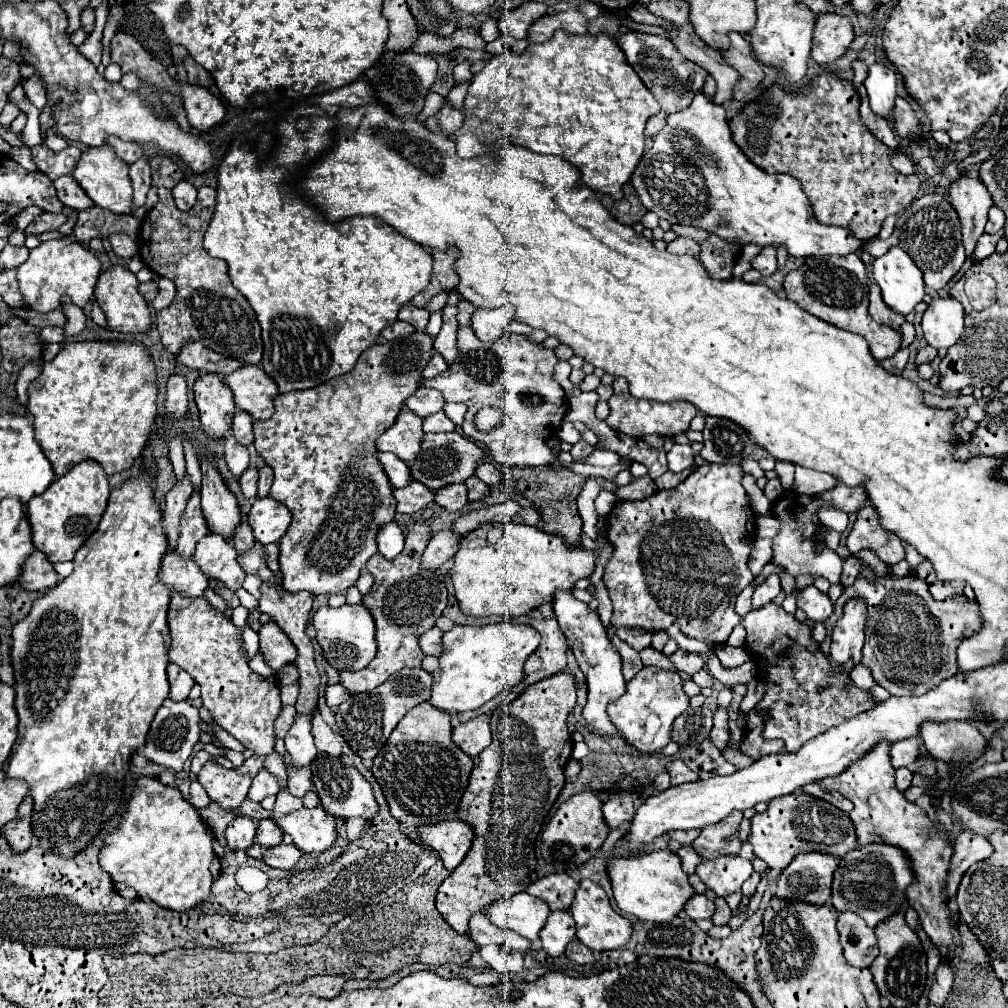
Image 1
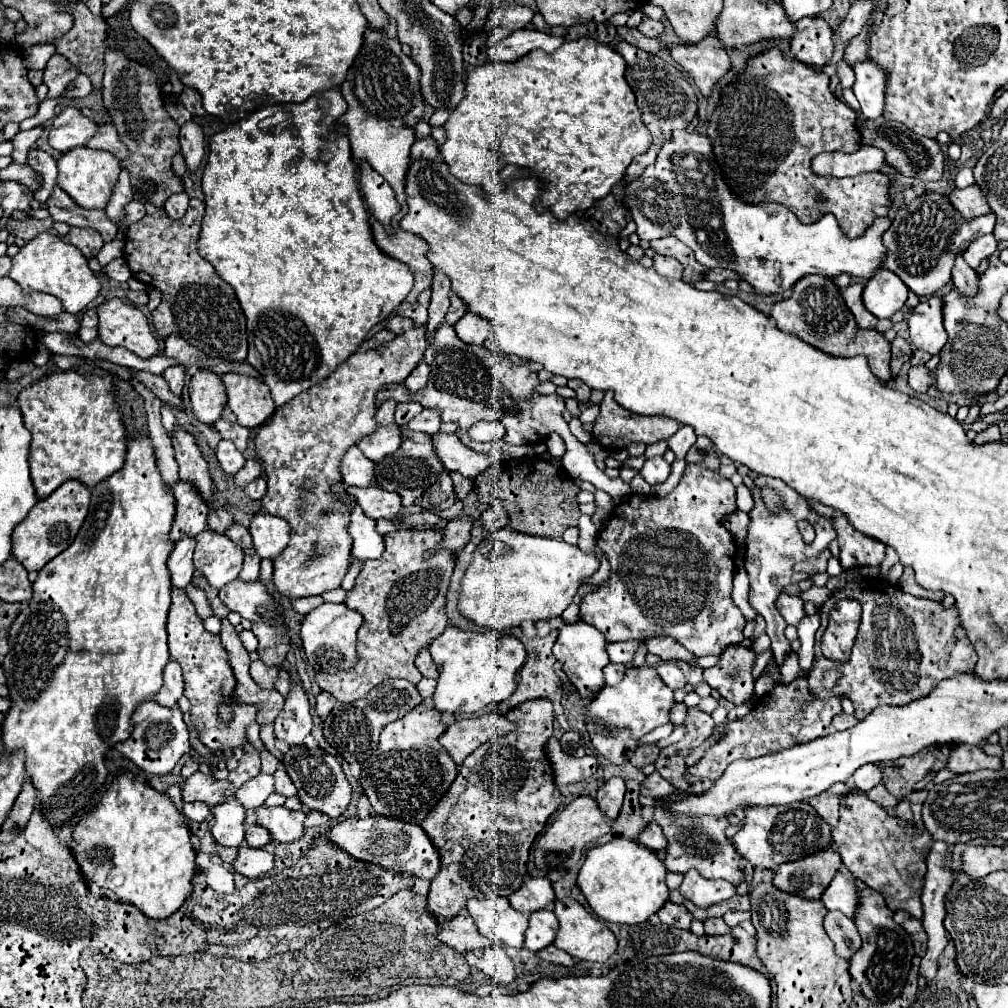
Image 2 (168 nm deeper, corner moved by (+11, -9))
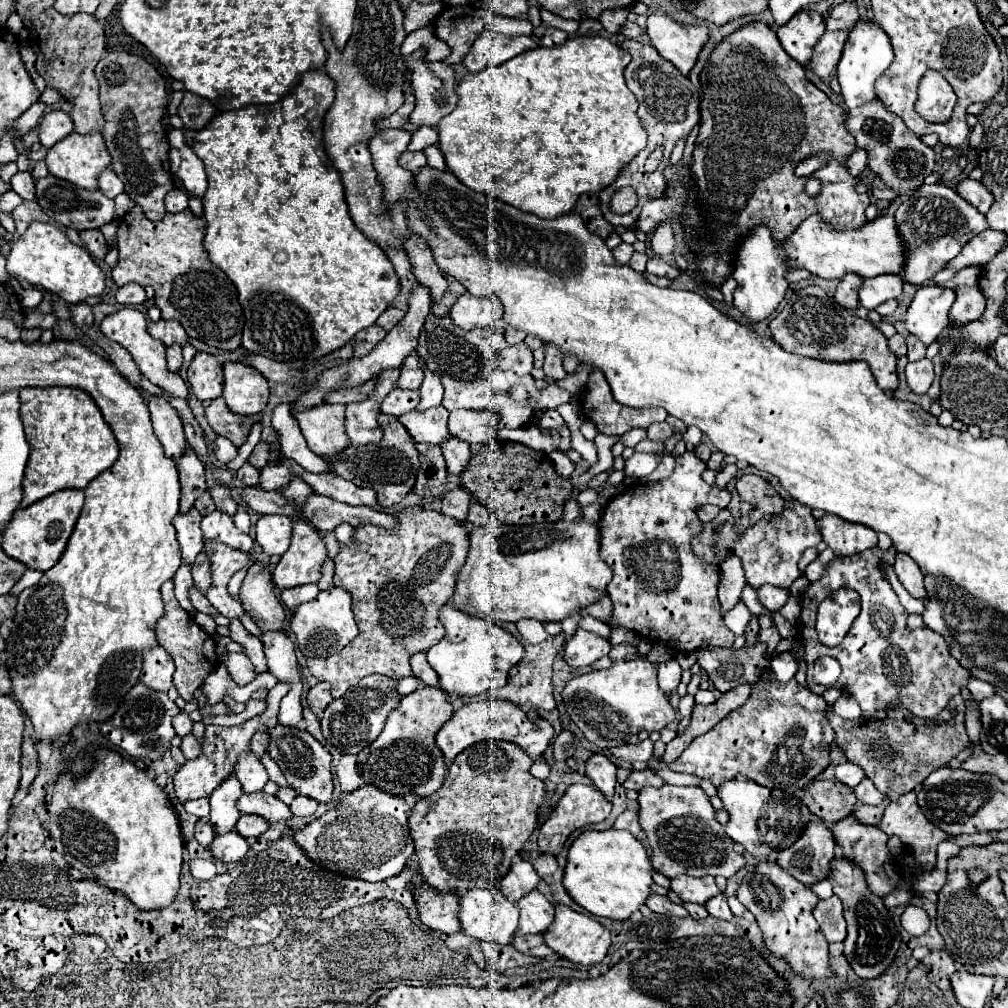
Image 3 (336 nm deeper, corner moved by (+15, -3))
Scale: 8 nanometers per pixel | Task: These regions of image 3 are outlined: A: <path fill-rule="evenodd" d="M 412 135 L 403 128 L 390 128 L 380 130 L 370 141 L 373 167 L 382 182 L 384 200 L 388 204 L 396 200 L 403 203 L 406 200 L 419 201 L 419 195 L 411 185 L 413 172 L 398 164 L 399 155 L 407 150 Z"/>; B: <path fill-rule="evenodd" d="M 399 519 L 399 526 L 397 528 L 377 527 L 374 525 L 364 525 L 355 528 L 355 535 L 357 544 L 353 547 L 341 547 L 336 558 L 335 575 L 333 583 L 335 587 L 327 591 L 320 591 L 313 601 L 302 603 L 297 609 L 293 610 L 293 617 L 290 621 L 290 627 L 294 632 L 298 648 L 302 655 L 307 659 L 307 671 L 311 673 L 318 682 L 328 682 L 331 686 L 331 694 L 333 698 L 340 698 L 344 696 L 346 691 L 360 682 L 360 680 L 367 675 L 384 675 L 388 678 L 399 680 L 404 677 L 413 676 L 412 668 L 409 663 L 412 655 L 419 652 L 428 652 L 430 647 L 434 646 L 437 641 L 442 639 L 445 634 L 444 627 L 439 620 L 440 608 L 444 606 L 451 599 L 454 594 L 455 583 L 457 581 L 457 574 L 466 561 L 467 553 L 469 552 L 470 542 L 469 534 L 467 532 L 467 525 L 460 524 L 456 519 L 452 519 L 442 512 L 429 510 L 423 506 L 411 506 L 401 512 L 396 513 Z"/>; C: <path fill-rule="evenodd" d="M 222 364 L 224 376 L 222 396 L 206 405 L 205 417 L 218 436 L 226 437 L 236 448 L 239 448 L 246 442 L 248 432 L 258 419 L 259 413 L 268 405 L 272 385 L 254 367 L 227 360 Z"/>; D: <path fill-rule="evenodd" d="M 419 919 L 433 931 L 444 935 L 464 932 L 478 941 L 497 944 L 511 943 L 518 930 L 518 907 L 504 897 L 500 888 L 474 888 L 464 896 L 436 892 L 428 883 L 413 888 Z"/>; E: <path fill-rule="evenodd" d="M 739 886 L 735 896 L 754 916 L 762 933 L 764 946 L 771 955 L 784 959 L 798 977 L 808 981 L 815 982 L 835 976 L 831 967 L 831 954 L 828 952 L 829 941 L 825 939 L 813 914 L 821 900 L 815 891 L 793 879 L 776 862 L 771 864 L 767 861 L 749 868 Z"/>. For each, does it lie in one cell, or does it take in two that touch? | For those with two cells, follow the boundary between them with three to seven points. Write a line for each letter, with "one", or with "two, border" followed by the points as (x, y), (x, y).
A: one
B: two, border (335, 586), (343, 588), (349, 594), (358, 632), (337, 652), (326, 657), (306, 658)
C: two, border (223, 396), (225, 404), (233, 412), (243, 415), (255, 415), (257, 417)
D: two, border (461, 896), (457, 916), (463, 931)
E: one

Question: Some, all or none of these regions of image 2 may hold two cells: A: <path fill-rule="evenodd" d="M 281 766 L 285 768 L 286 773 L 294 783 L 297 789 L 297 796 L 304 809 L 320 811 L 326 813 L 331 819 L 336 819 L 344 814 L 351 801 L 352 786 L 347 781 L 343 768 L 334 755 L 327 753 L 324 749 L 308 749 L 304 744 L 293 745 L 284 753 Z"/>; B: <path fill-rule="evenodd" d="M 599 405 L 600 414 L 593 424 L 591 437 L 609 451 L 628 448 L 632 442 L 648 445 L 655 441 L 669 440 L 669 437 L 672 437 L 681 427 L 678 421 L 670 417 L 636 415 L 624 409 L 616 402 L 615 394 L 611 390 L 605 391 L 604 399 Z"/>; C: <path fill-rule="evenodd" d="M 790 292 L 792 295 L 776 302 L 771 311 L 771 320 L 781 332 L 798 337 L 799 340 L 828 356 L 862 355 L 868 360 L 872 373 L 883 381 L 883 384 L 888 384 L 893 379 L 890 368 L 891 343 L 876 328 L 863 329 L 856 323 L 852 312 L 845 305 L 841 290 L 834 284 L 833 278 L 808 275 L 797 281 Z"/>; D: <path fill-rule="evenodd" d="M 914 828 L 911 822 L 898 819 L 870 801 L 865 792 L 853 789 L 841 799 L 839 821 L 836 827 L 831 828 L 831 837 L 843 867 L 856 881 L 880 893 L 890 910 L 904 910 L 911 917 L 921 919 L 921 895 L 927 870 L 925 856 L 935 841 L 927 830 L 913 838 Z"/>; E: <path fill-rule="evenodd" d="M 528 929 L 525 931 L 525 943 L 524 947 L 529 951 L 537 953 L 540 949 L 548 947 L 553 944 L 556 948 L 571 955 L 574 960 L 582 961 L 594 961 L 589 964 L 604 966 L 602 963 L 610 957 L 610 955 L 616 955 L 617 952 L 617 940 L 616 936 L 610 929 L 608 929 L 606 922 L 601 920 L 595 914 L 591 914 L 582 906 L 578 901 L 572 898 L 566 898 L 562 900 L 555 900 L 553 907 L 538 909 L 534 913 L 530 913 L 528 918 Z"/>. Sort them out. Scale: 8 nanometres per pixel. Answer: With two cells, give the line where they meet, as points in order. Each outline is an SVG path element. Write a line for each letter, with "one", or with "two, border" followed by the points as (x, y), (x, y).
A: one
B: one
C: one
D: one
E: two, border (553, 907), (553, 913), (558, 921), (558, 929), (552, 941), (553, 943)

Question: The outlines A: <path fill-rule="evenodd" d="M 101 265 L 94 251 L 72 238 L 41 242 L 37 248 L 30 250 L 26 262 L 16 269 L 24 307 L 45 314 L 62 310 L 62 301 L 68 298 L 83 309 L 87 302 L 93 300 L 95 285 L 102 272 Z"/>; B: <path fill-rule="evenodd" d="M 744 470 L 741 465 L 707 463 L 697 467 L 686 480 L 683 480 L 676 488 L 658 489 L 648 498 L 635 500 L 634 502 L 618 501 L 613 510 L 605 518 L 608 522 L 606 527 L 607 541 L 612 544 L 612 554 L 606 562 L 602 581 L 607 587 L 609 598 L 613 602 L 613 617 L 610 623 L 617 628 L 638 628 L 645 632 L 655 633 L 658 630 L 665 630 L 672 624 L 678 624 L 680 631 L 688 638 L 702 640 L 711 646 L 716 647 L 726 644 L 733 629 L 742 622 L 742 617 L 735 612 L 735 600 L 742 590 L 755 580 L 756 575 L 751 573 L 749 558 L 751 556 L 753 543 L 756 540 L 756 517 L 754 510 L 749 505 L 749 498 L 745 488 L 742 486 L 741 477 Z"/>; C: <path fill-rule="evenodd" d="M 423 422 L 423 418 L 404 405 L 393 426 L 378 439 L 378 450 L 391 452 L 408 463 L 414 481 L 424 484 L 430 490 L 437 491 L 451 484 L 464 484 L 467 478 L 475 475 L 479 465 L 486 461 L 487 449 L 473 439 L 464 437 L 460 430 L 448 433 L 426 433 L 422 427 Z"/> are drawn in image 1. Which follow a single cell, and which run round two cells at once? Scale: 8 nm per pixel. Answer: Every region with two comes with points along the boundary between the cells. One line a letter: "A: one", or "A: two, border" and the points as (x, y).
A: one
B: one
C: two, border (425, 432), (420, 450), (413, 459), (407, 462)

